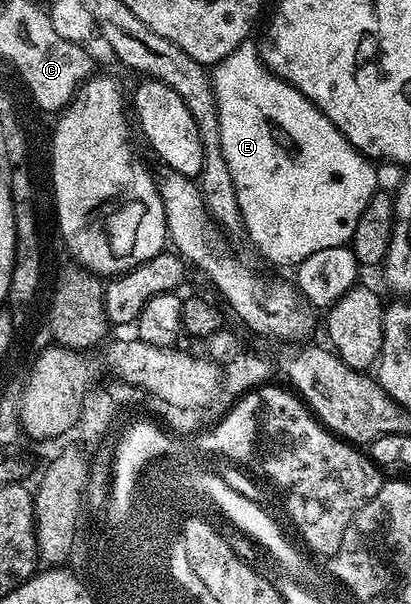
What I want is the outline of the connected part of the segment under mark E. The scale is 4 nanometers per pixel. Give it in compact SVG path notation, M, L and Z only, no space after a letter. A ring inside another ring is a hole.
M254 41L242 42L233 53L225 56L225 60L217 63L213 70L213 81L215 83L215 99L219 109L221 120L221 152L225 156L225 164L229 164L229 172L233 176L233 188L237 192L237 208L241 219L242 229L247 229L251 242L272 262L275 266L298 267L300 262L305 261L313 252L322 252L325 248L337 248L350 243L353 232L357 228L357 220L361 220L361 212L369 204L371 197L377 192L377 176L375 166L364 155L355 149L353 144L343 133L306 98L297 88L293 88L284 78L279 78L272 70L263 63L261 50Z

